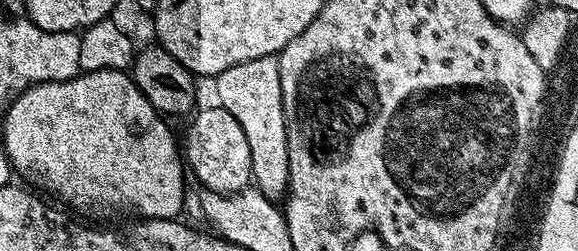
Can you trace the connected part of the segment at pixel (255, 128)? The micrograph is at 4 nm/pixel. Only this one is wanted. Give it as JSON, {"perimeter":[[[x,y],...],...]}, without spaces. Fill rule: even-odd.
{"perimeter":[[[274,56],[259,57],[255,61],[243,61],[239,65],[231,65],[231,69],[227,69],[223,74],[216,76],[217,83],[217,99],[216,102],[223,109],[227,109],[227,113],[231,113],[231,117],[235,117],[235,121],[239,121],[239,125],[243,129],[243,134],[247,136],[247,145],[251,149],[251,169],[253,170],[252,182],[255,184],[258,191],[263,193],[263,197],[274,201],[284,200],[289,190],[289,166],[287,165],[287,129],[285,128],[285,114],[283,113],[283,93],[279,85],[279,65]]]}

